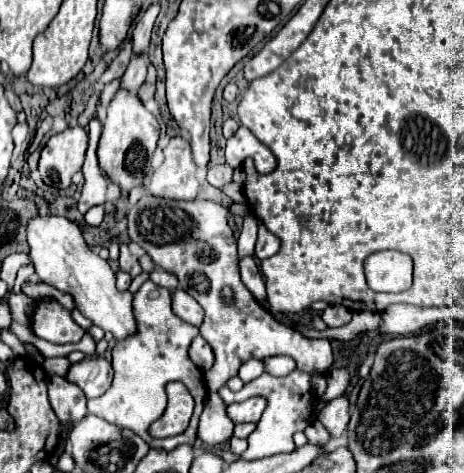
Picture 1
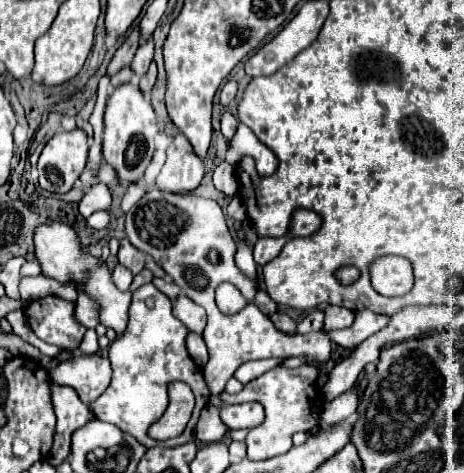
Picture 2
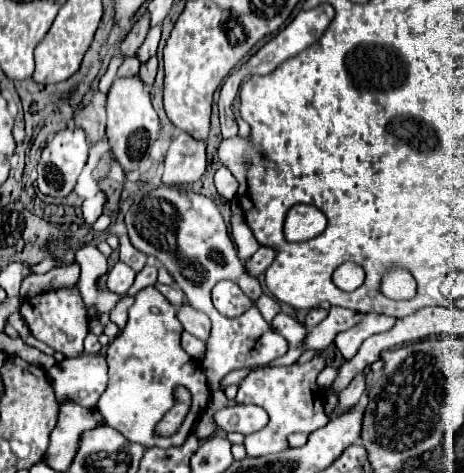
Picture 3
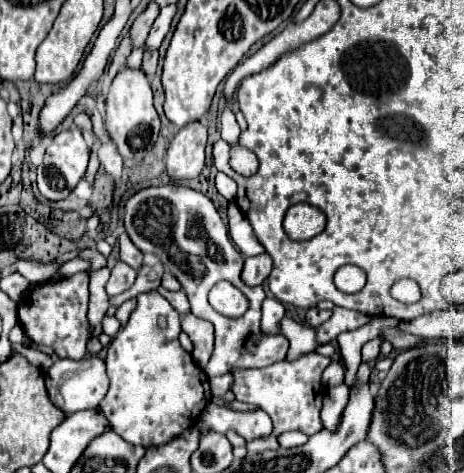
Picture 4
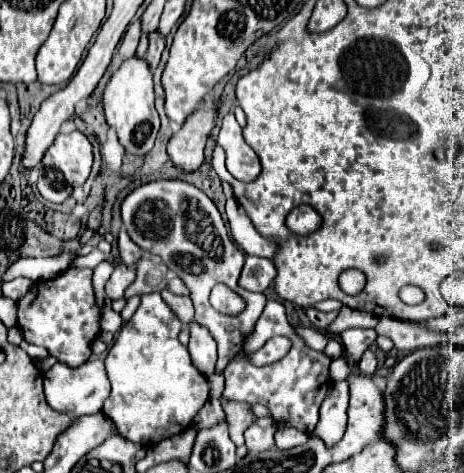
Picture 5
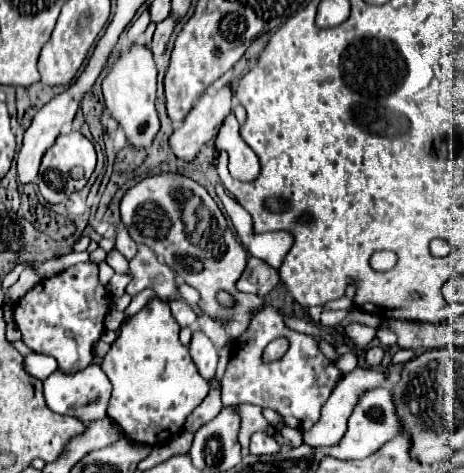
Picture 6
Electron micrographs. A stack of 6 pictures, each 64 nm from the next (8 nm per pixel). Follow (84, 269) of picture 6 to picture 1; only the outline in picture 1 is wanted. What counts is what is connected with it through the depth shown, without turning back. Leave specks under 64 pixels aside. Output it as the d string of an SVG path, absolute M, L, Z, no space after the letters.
M54 298L36 302L32 312L32 332L52 344L78 344L84 336L84 328L72 320L70 310Z

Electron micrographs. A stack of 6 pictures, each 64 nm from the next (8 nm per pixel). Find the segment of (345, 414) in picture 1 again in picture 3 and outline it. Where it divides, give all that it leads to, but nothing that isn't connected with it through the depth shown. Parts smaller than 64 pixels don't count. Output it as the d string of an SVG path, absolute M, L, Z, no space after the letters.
M358 372L356 374L356 380L352 380L352 384L340 392L340 406L338 406L338 414L340 412L346 412L352 404L356 404L360 400L360 396L364 394L366 390L366 374L364 372Z

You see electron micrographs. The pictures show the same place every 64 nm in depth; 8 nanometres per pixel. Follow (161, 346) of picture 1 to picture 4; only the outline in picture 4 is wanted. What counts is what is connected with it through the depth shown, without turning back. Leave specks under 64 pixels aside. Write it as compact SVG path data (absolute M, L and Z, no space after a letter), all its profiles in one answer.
M154 290L138 296L138 306L132 312L128 324L108 344L106 368L110 378L110 390L100 404L100 410L108 418L112 430L116 430L118 436L128 440L130 444L150 448L170 442L172 438L180 436L186 428L196 424L200 412L212 400L208 376L194 364L192 356L180 346L178 334L180 334L180 314L170 306L166 298L162 298Z

